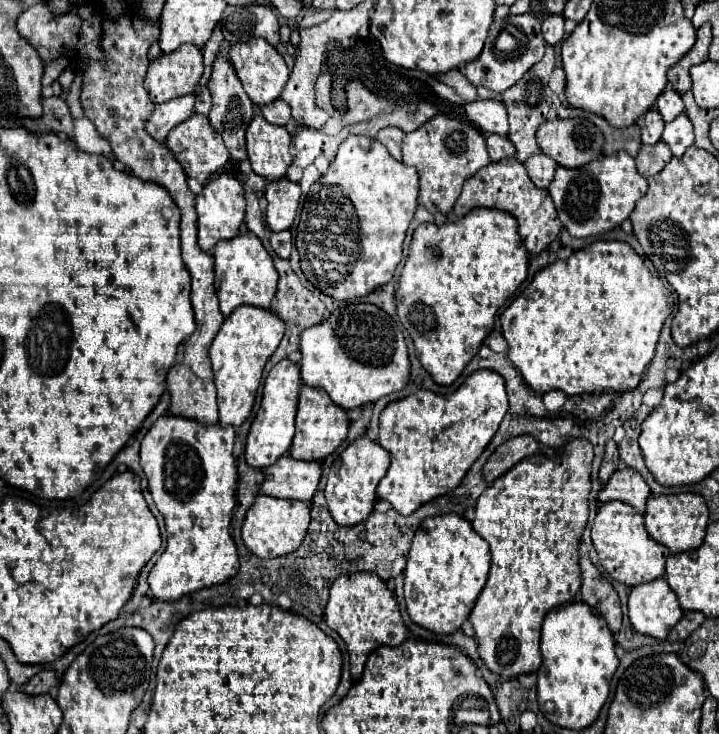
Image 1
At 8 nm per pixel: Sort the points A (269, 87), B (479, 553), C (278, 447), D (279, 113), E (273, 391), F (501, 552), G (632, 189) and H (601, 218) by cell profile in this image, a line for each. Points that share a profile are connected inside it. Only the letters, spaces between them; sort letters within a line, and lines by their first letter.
A
B
C E
D
F
G H

